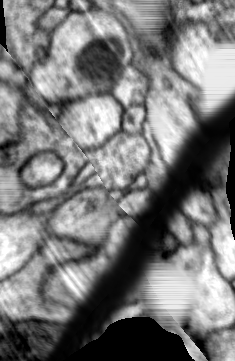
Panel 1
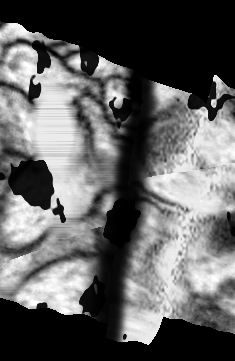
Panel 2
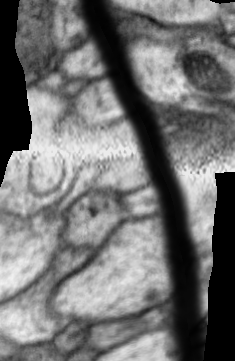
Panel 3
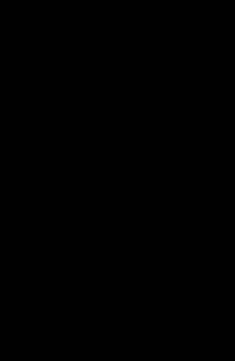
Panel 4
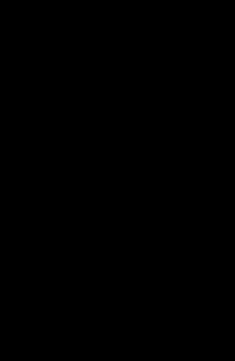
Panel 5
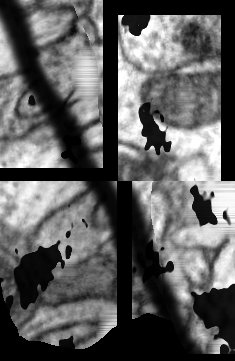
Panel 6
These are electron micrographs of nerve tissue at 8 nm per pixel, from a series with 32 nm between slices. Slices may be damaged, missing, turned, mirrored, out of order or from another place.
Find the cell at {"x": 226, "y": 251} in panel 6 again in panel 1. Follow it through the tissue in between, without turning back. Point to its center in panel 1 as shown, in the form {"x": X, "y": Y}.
{"x": 215, "y": 303}

